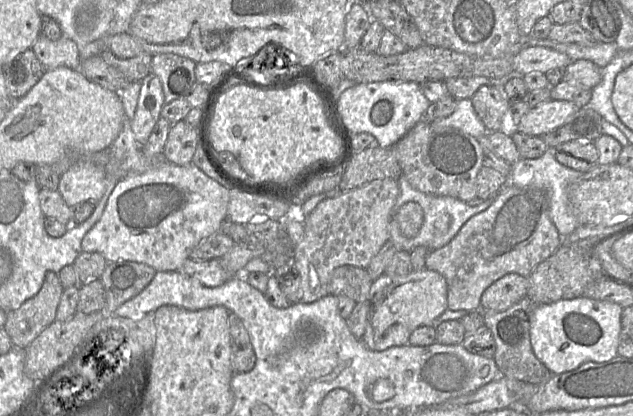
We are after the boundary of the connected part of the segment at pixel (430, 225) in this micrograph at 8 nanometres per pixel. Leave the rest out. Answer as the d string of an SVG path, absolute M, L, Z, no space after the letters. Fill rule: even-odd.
M404 176L397 179L400 194L396 202L396 207L406 203L418 203L424 214L423 224L418 233L413 237L404 236L395 220L391 220L389 224L389 241L388 243L394 245L397 250L409 252L410 250L424 246L429 250L437 249L448 244L458 233L460 228L475 214L485 210L494 199L482 201L476 199L475 201L465 203L462 200L452 196L435 196L424 193L415 189Z

